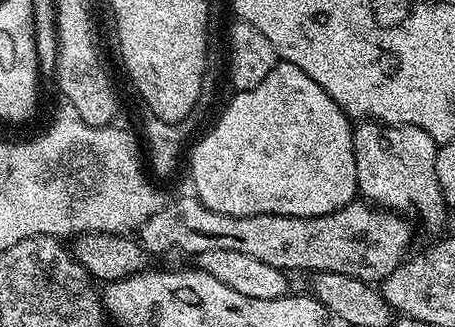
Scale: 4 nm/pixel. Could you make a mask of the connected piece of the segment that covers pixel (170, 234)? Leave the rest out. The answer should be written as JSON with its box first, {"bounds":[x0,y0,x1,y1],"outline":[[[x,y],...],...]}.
{"bounds":[137,193,411,285],"outline":[[[188,193],[184,199],[164,202],[161,210],[137,228],[137,238],[151,257],[166,251],[184,251],[191,257],[198,257],[209,249],[233,249],[257,257],[257,261],[265,261],[265,265],[273,265],[284,273],[295,270],[345,273],[345,277],[357,277],[357,281],[379,285],[408,254],[411,227],[399,215],[402,214],[380,209],[367,201],[352,201],[333,213],[313,217],[233,217],[209,209],[194,194]]]}

